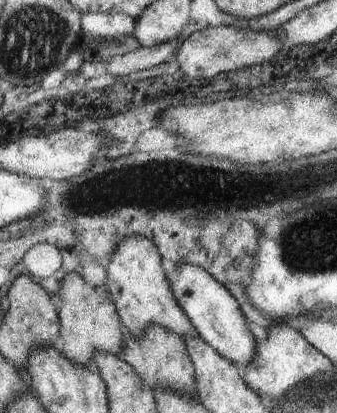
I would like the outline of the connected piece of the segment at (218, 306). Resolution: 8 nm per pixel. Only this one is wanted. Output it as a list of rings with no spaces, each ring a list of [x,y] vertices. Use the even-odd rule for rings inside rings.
[[[177,263],[174,272],[168,276],[168,282],[177,305],[183,309],[201,339],[233,365],[247,367],[255,357],[255,331],[249,328],[239,303],[229,290],[203,267],[193,263]]]

